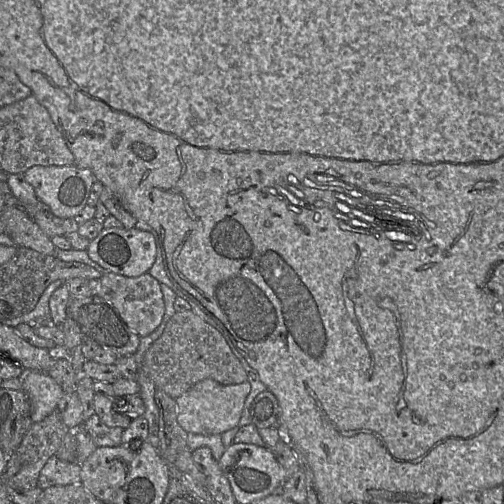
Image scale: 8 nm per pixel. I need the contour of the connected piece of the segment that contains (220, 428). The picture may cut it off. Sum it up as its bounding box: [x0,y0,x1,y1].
[175,379,249,435]

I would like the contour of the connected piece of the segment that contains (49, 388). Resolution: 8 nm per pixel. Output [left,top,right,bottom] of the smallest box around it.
[22,372,64,423]

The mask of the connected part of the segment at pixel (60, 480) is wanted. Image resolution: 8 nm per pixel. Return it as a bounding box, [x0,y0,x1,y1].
[38,456,81,489]

